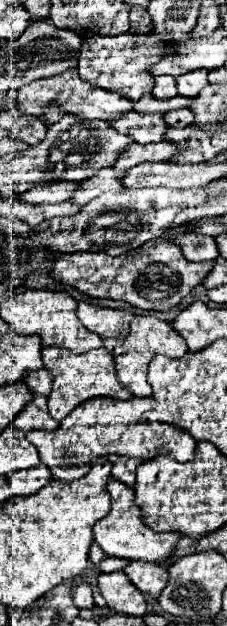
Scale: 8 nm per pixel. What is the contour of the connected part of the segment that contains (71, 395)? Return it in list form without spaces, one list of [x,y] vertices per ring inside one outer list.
[[[43,348],[43,364],[47,370],[53,372],[53,390],[49,394],[49,414],[55,420],[63,420],[67,414],[71,414],[79,404],[107,396],[117,400],[129,400],[133,398],[133,392],[127,390],[115,374],[115,360],[105,348],[89,350],[83,354],[75,354],[65,348]]]

